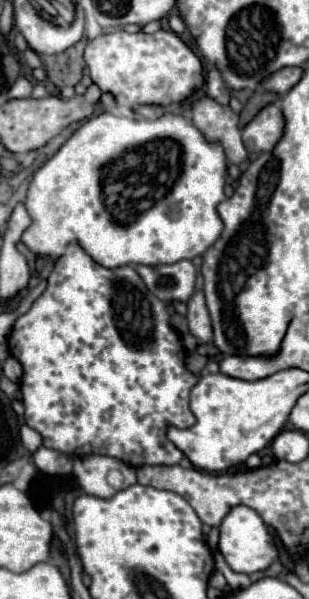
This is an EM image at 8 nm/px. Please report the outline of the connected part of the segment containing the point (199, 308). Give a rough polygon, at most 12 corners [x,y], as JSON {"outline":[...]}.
{"outline":[[202,290],[190,298],[186,320],[200,342],[212,340]]}

